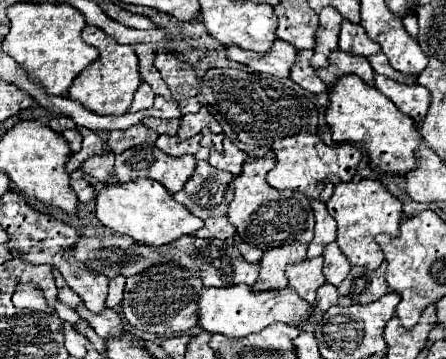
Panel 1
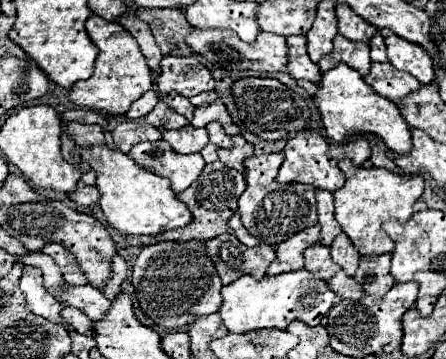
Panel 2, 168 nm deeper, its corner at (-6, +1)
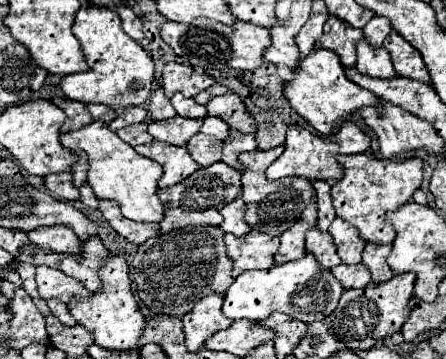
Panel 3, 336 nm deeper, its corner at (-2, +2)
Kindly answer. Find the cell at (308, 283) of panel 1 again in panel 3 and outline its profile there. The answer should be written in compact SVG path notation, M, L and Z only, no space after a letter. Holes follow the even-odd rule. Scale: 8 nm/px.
M313 227L305 235L305 243L307 243L307 251L309 253L315 253L317 261L325 269L333 269L335 265L341 263L341 259L337 255L337 249L335 249L335 243L331 241L331 235L329 233L323 233L317 227Z

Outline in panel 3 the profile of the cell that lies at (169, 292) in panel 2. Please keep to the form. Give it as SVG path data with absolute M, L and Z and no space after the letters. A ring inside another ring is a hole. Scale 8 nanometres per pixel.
M187 225L163 237L153 237L143 243L133 257L133 281L139 299L151 313L167 313L169 317L183 317L209 293L225 295L235 281L231 269L233 261L227 257L223 233L213 225Z

